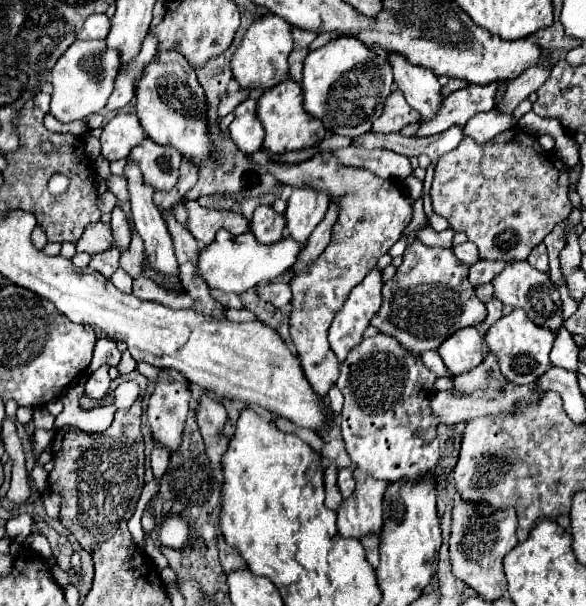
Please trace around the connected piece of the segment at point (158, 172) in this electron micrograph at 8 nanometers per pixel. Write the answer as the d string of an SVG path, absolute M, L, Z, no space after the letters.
M146 138L132 150L130 158L140 164L146 184L154 186L154 190L168 190L178 182L178 166L182 154L178 154L178 150L172 146L158 146Z

